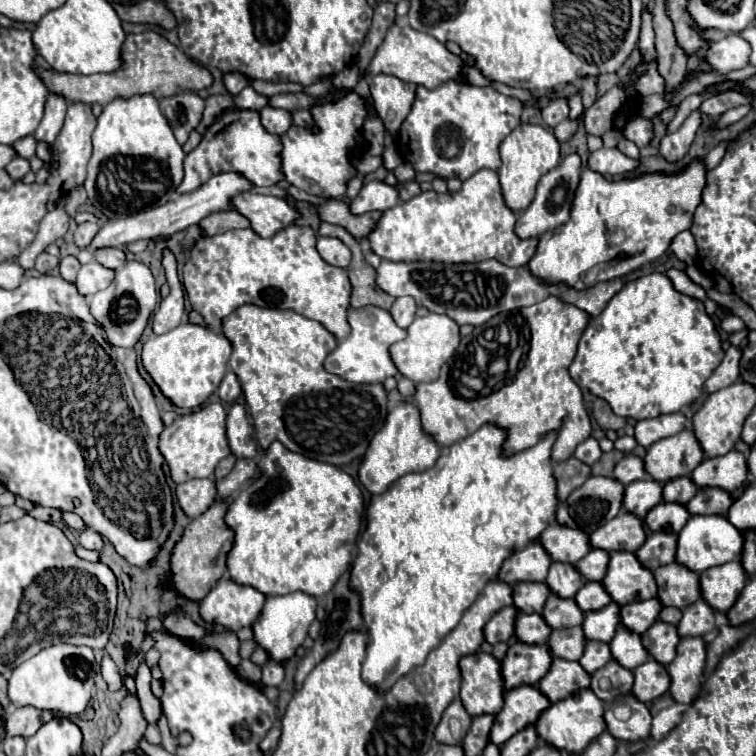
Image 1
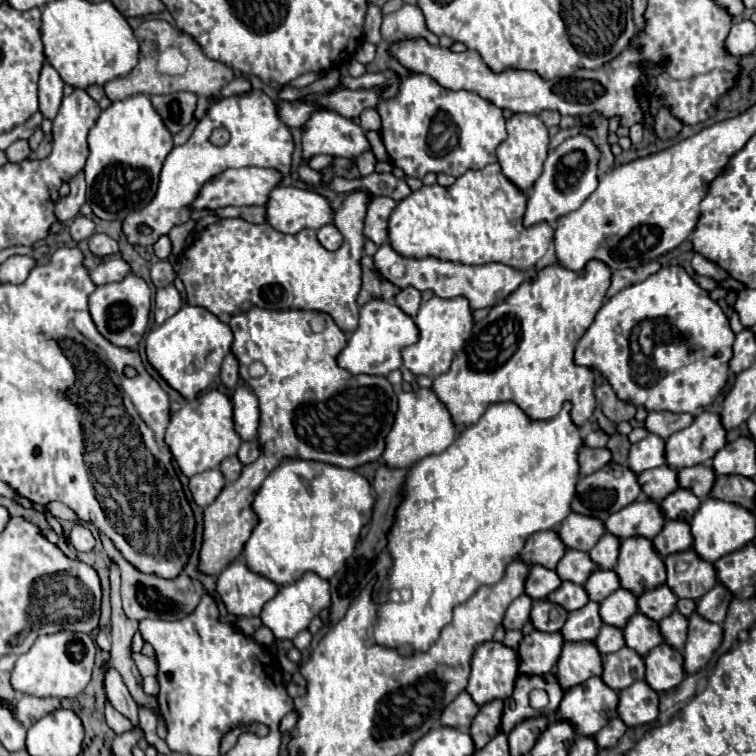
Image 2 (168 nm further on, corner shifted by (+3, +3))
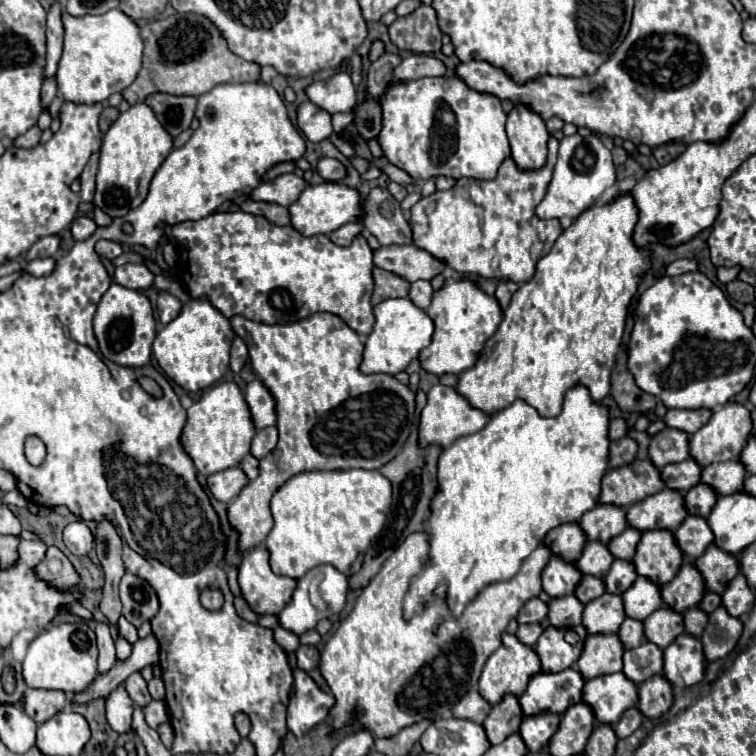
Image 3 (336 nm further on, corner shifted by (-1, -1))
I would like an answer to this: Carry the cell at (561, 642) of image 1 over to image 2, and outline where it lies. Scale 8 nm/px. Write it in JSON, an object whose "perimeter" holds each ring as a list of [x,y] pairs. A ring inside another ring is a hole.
{"perimeter":[[[588,602],[584,608],[568,614],[560,632],[566,642],[592,642],[598,636],[600,626],[602,622],[598,616],[598,604]]]}

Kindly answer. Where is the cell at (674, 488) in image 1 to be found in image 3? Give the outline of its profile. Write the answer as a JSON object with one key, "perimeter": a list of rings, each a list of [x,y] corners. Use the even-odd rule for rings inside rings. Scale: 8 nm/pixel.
{"perimeter":[[[740,460],[716,462],[702,470],[702,482],[710,484],[720,496],[740,492],[744,478],[748,478],[748,472],[744,470],[744,464]]]}

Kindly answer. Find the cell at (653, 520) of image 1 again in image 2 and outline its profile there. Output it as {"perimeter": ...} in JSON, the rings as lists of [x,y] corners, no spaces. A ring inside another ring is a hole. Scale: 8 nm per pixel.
{"perimeter":[[[682,488],[674,490],[672,494],[668,494],[668,498],[660,502],[660,508],[666,520],[688,520],[688,510],[692,518],[698,506],[700,506],[700,500],[690,490],[682,490]]]}

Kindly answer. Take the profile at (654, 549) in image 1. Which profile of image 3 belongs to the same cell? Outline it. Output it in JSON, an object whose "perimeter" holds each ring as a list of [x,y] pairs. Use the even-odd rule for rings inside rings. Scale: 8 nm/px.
{"perimeter":[[[688,516],[674,532],[674,536],[682,552],[692,560],[700,558],[700,554],[704,554],[704,550],[712,544],[712,530],[700,516]]]}

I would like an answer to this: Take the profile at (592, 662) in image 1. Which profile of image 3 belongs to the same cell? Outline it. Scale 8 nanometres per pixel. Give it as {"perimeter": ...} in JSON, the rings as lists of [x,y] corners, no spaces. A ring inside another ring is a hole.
{"perimeter":[[[626,618],[618,630],[620,640],[626,648],[636,648],[640,646],[646,638],[644,638],[644,622],[636,620],[636,618]]]}

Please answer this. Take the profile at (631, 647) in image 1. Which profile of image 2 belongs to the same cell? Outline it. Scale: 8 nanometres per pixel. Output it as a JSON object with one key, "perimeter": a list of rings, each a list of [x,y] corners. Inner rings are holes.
{"perimeter":[[[634,614],[628,624],[624,626],[624,640],[626,640],[626,646],[636,650],[642,658],[662,642],[662,636],[660,636],[660,630],[658,630],[658,622],[652,622],[648,620],[644,614]]]}

